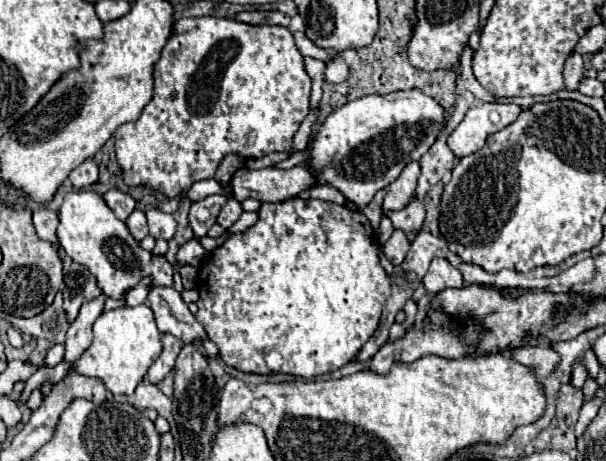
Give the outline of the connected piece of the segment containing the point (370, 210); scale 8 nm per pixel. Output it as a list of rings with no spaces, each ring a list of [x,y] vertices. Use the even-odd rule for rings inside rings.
[[[387,188],[379,190],[379,192],[375,194],[373,202],[361,210],[361,212],[367,216],[367,220],[371,222],[371,226],[373,226],[375,230],[379,228],[379,222],[381,222],[381,204],[383,204],[383,198],[385,198],[385,194],[387,194]]]

